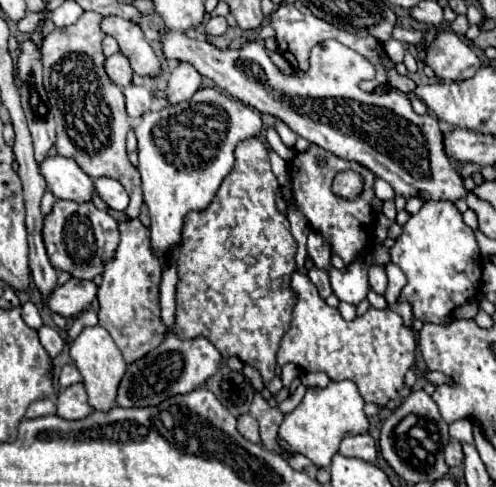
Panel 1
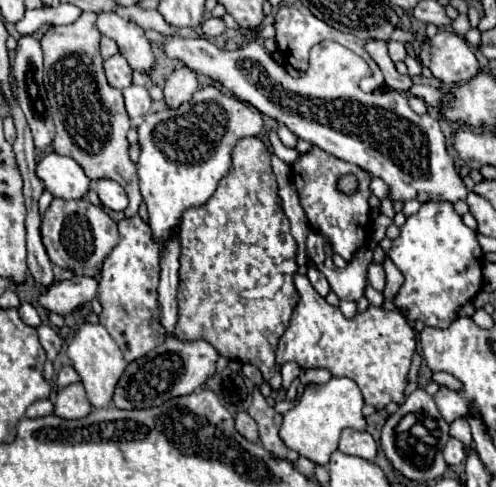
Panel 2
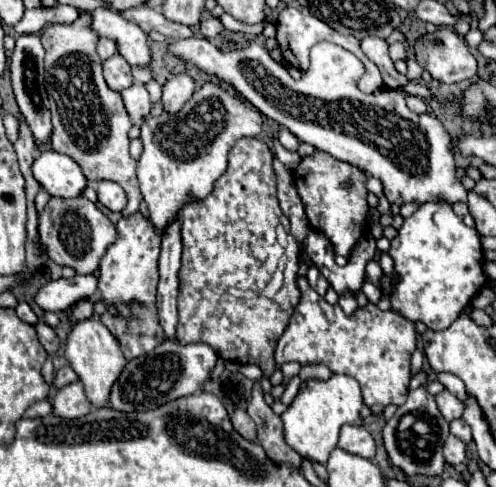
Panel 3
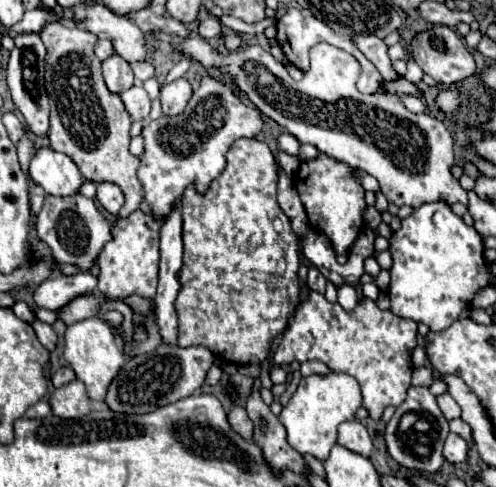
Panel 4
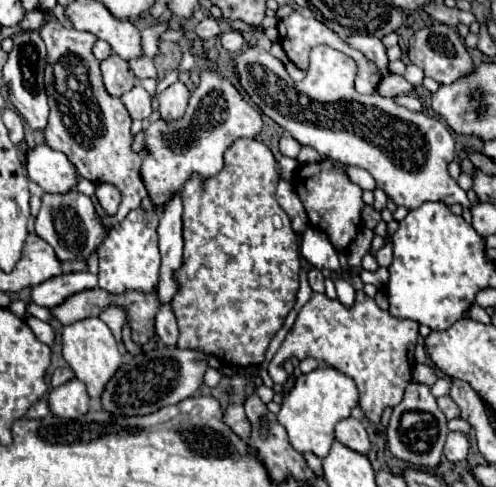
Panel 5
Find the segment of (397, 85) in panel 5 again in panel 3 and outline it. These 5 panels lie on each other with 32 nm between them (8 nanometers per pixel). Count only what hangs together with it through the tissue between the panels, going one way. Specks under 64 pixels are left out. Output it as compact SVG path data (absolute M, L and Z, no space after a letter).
M410 82L408 88L400 88L400 90L404 90L406 94L424 98L424 100L432 100L432 92L430 92L430 88L428 88L428 86L420 86L420 84L416 84L416 82Z

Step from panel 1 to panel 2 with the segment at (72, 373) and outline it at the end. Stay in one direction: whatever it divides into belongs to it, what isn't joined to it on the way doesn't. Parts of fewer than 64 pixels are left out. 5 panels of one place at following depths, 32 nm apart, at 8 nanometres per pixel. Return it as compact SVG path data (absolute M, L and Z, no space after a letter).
M64 366L60 370L60 374L58 374L58 388L66 388L66 386L70 386L74 382L80 382L78 372L72 366Z

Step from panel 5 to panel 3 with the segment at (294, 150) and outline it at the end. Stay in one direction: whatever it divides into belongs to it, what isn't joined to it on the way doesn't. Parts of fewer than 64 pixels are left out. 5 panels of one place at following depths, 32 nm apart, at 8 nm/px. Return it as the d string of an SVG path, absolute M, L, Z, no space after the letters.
M280 126L280 134L278 134L278 138L280 138L280 142L282 142L284 148L288 148L288 150L298 150L298 138L296 138L288 128Z

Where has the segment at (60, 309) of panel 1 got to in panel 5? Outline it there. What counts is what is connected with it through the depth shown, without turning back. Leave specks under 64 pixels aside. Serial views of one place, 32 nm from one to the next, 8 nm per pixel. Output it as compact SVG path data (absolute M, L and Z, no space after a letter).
M88 270L72 272L72 274L60 274L60 276L54 276L42 284L34 286L32 288L32 300L38 306L52 310L52 308L60 306L72 294L92 290L96 286L98 286L98 276L90 274Z

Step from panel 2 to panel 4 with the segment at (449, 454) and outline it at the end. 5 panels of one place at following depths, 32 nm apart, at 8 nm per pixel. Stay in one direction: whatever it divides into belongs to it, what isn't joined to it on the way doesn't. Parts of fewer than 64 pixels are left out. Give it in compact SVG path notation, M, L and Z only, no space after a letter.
M448 434L446 444L444 444L444 458L448 462L452 462L452 464L464 462L466 460L466 450L468 450L468 444L458 434Z

